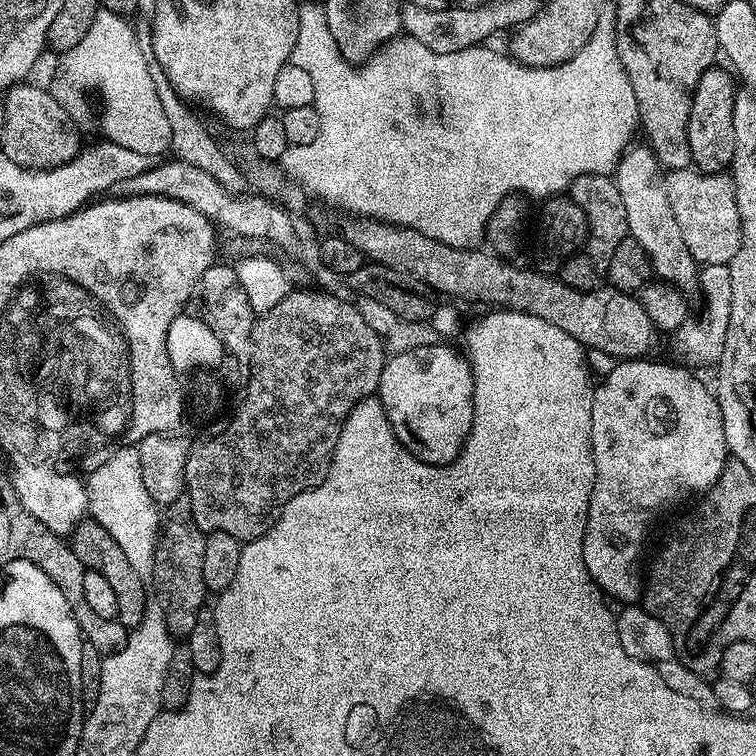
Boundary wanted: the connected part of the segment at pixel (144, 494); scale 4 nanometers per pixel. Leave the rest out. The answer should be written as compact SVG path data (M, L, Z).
M138 447L119 448L104 459L101 465L91 469L92 484L87 485L88 506L91 519L98 521L118 542L122 554L130 561L130 566L142 574L152 571L156 542L160 539L162 512L156 500L150 498L150 490L142 483L142 462L138 462Z

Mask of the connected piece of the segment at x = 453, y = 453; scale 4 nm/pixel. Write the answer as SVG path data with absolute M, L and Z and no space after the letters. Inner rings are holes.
M451 343L424 344L421 348L408 348L397 356L389 355L384 362L378 398L384 407L392 432L416 456L427 464L453 464L460 457L466 438L474 422L474 374L465 353L451 348Z

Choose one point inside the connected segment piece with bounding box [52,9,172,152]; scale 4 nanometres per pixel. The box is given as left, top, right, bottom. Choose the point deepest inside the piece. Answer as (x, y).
(108, 58)

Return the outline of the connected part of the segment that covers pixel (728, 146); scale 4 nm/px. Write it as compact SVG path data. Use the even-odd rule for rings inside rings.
M720 67L708 68L702 78L698 78L690 102L690 122L686 126L692 164L707 173L724 172L734 158L734 98L738 80L727 67Z

